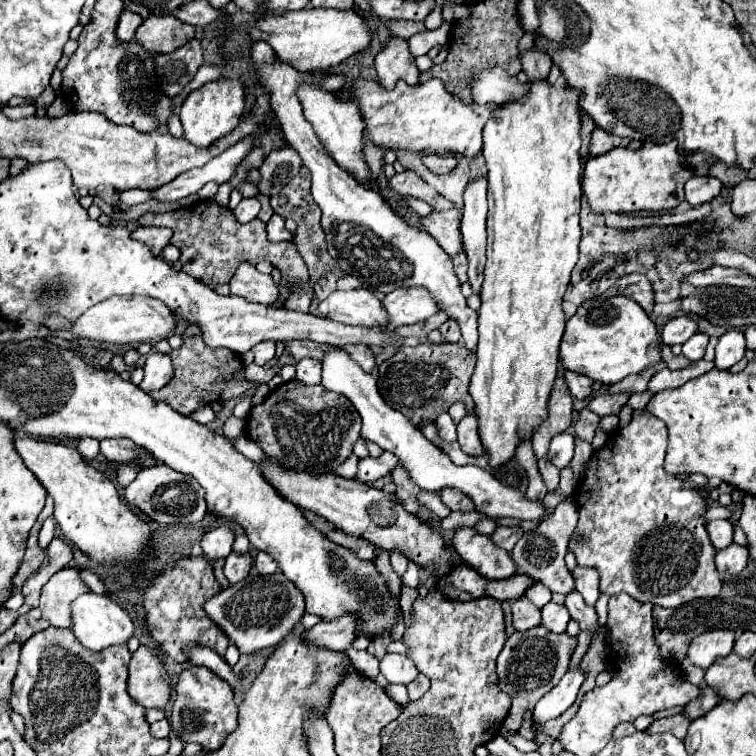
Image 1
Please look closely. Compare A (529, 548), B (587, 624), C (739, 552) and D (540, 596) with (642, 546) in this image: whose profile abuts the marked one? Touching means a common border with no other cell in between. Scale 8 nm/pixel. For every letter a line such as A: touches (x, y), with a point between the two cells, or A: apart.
A: touches (578, 516)
B: touches (596, 616)
C: touches (716, 567)
D: apart

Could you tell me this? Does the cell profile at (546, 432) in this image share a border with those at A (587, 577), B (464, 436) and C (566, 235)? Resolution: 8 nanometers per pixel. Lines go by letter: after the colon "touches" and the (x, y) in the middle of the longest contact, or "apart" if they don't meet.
A: apart
B: apart
C: touches (547, 406)

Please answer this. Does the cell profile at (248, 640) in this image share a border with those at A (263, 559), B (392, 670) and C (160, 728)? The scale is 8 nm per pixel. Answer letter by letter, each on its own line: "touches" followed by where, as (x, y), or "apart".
A: touches (266, 574)
B: apart
C: apart

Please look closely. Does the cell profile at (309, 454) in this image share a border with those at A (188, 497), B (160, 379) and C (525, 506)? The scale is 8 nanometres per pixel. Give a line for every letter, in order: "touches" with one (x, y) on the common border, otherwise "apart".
A: apart
B: apart
C: touches (349, 401)

